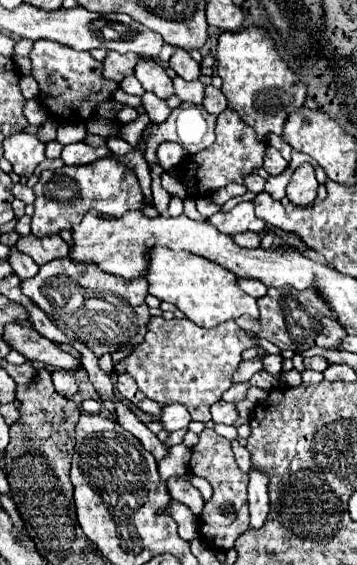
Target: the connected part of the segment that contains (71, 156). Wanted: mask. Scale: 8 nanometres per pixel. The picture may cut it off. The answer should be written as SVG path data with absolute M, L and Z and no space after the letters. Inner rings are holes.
M71 143L63 147L61 159L65 165L87 165L99 157L107 157L111 151L107 147L87 147L85 143Z

